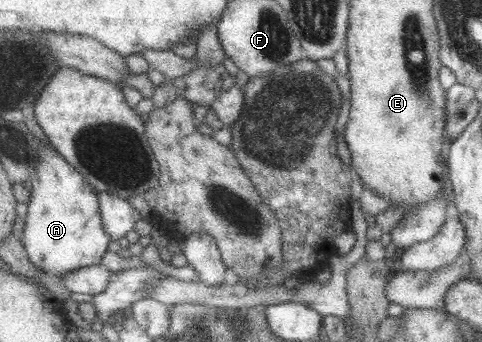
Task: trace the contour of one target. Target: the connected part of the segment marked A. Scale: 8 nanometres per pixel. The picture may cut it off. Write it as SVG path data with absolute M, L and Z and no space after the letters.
M40 143L39 162L29 189L29 212L24 219L22 243L31 263L60 278L71 271L102 264L113 237L105 230L98 190L52 143L47 146Z

